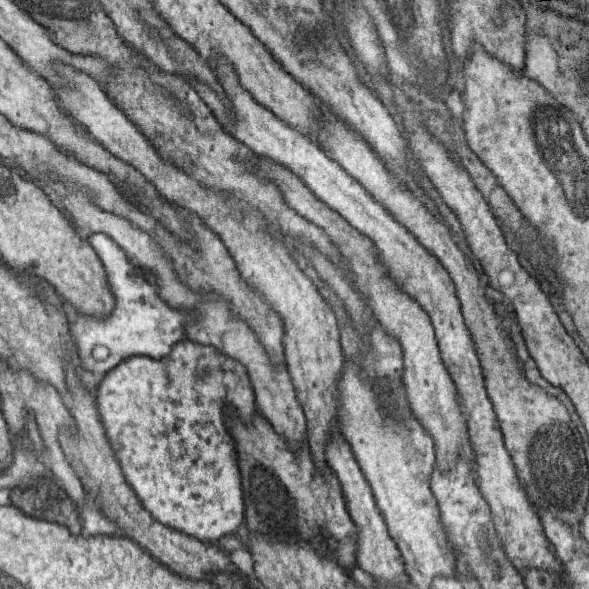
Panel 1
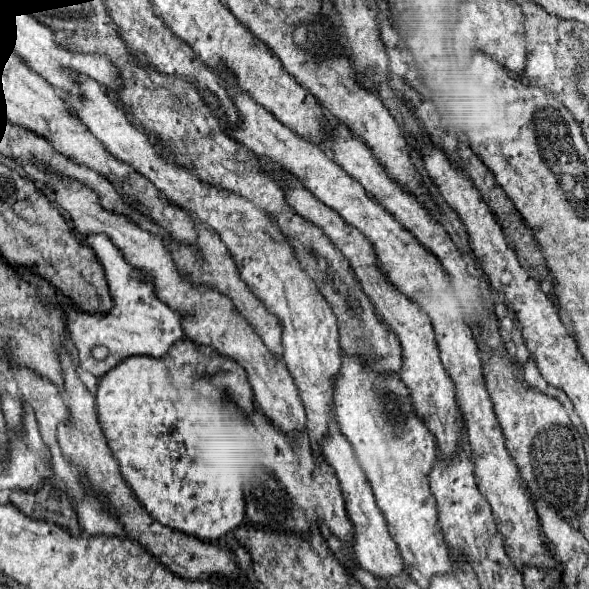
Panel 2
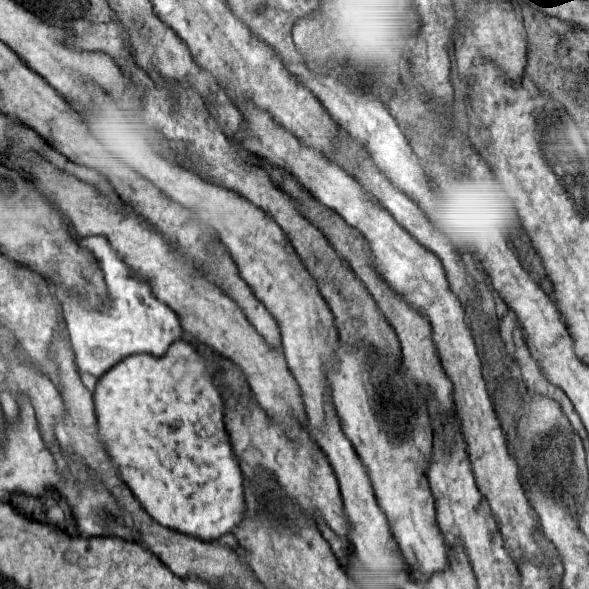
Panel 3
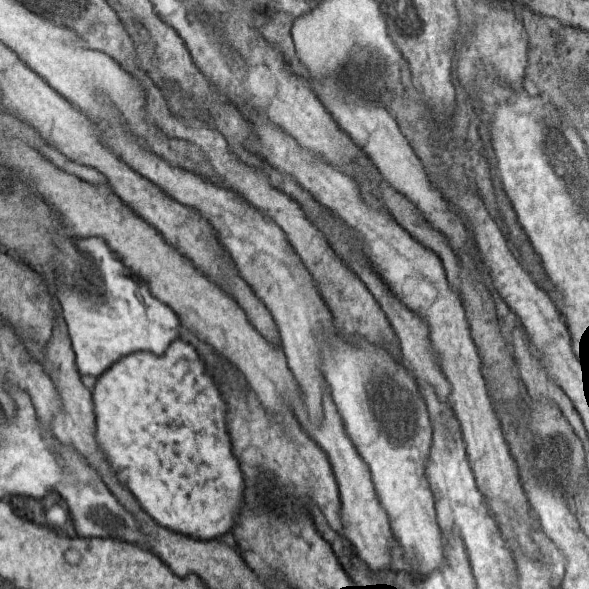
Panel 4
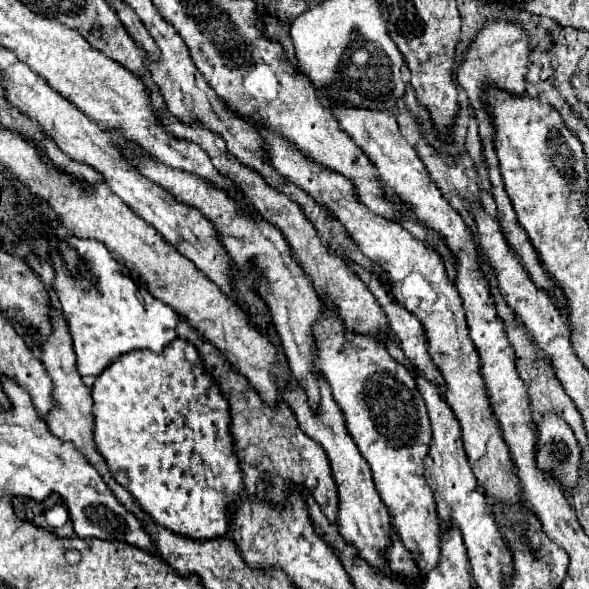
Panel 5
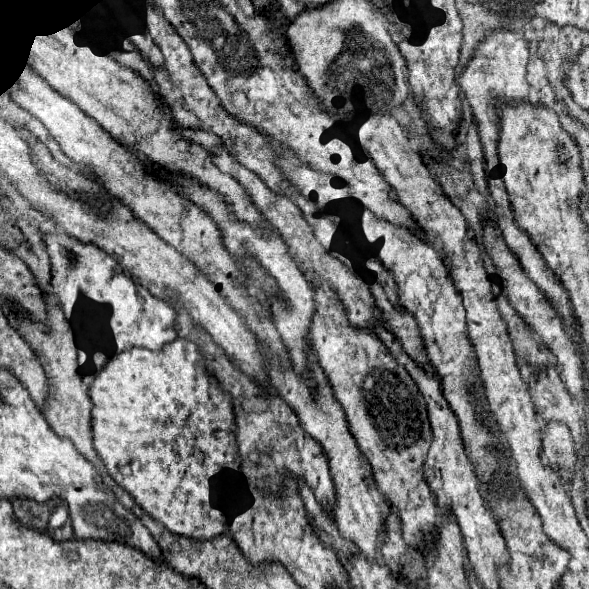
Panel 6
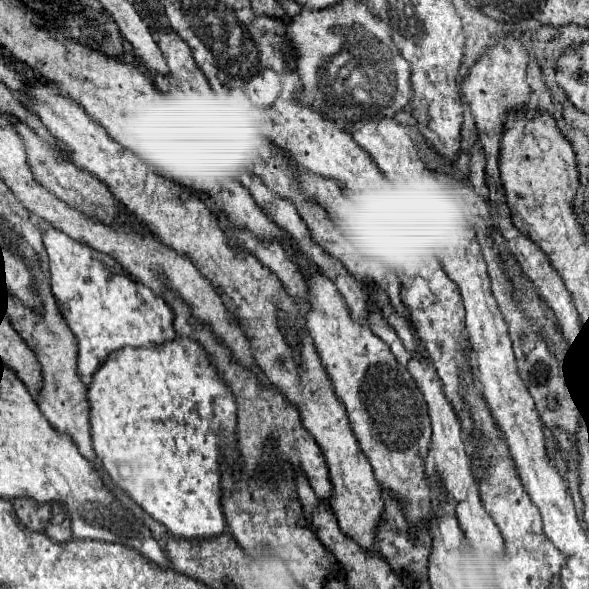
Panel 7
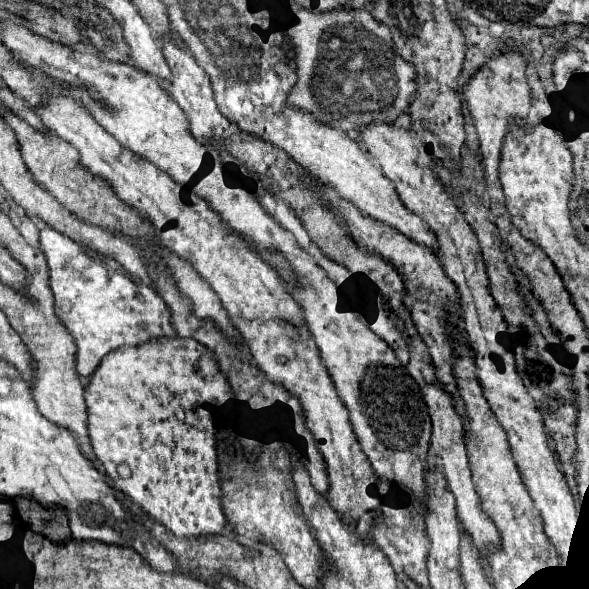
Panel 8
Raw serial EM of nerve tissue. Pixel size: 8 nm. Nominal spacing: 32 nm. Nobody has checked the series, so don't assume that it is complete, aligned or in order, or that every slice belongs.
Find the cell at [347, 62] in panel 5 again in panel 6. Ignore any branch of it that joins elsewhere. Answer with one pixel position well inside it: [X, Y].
[344, 50]

